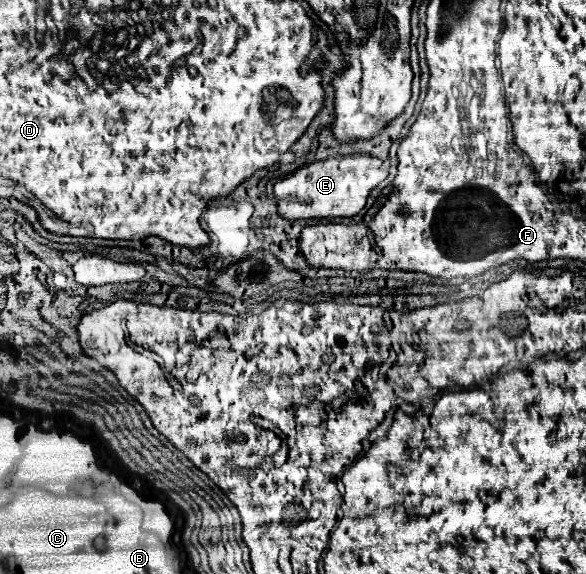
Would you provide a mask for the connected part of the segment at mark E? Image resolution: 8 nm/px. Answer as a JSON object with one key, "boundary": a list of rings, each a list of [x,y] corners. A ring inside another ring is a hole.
{"boundary":[[[336,155],[324,161],[314,161],[274,183],[278,211],[288,221],[354,217],[364,209],[370,191],[386,177],[386,163],[372,155]]]}

